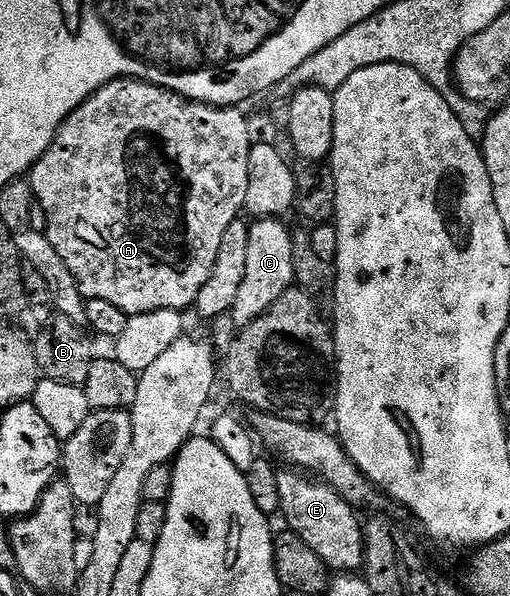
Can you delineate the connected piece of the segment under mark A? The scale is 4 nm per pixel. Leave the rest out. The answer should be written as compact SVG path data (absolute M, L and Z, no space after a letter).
M115 79L113 83L107 83L94 92L85 103L70 113L70 117L66 117L50 149L46 149L43 157L32 167L30 182L39 210L44 210L44 215L48 218L46 234L50 245L54 245L58 257L66 261L66 269L70 269L75 277L85 300L110 301L110 305L118 305L118 309L130 317L162 309L183 312L184 307L191 308L195 304L198 293L202 293L202 285L210 281L210 273L214 269L214 261L218 261L218 249L222 246L226 228L241 218L245 210L254 136L248 128L248 119L242 112L240 107L211 107L209 103L194 103L178 93L153 83L144 83L140 79Z

